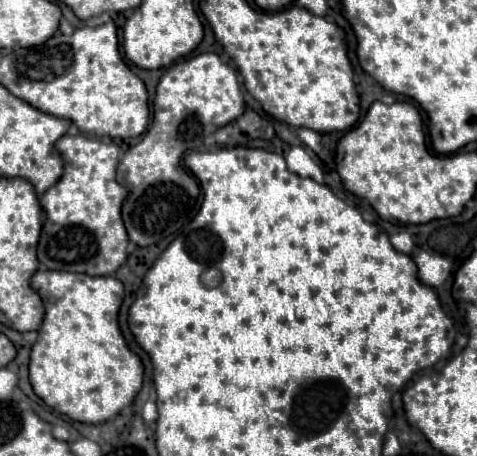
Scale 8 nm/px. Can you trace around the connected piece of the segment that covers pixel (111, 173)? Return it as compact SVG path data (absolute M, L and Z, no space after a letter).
M64 135L58 139L56 149L62 153L66 165L62 179L40 197L40 203L46 211L46 223L38 243L38 259L48 269L56 271L112 275L128 257L128 237L126 227L122 225L122 201L126 199L126 189L116 181L120 147L114 141L102 141L88 135Z

